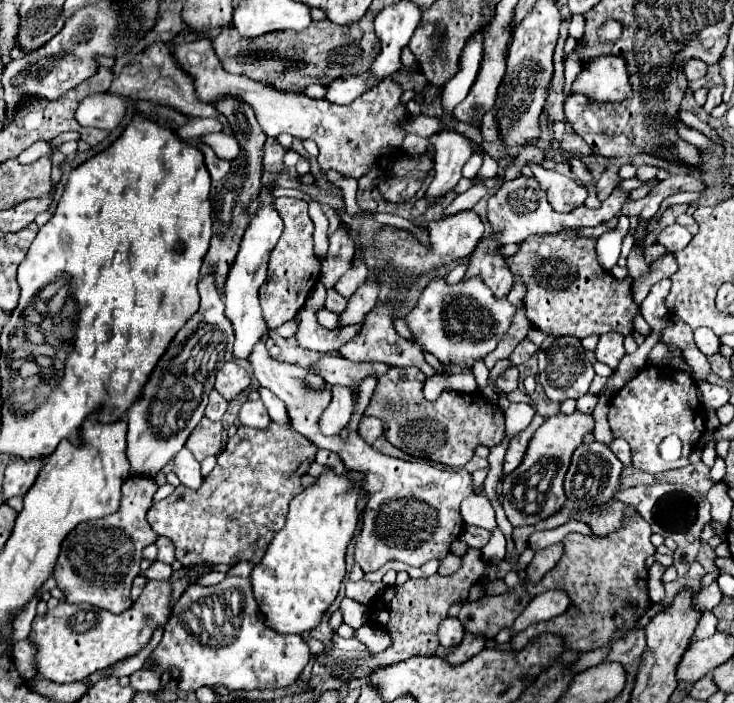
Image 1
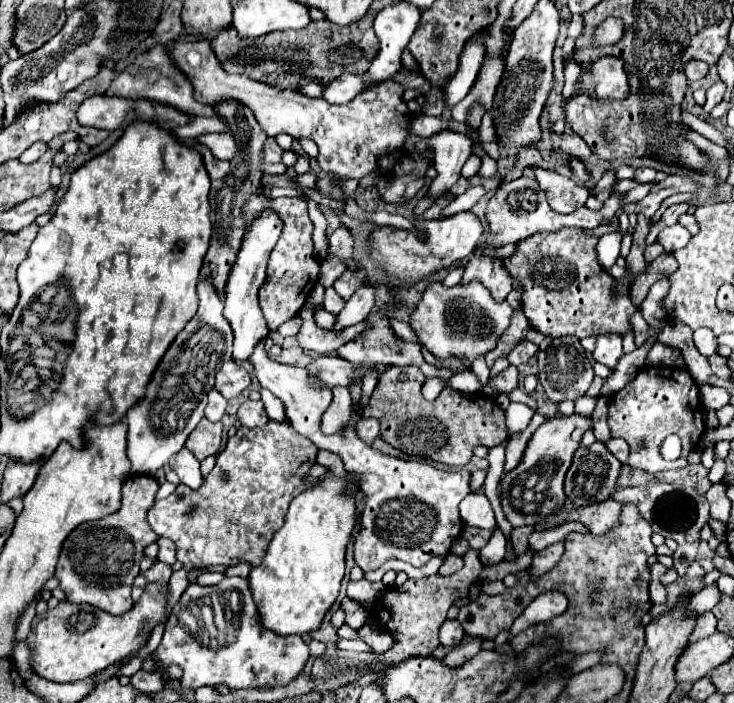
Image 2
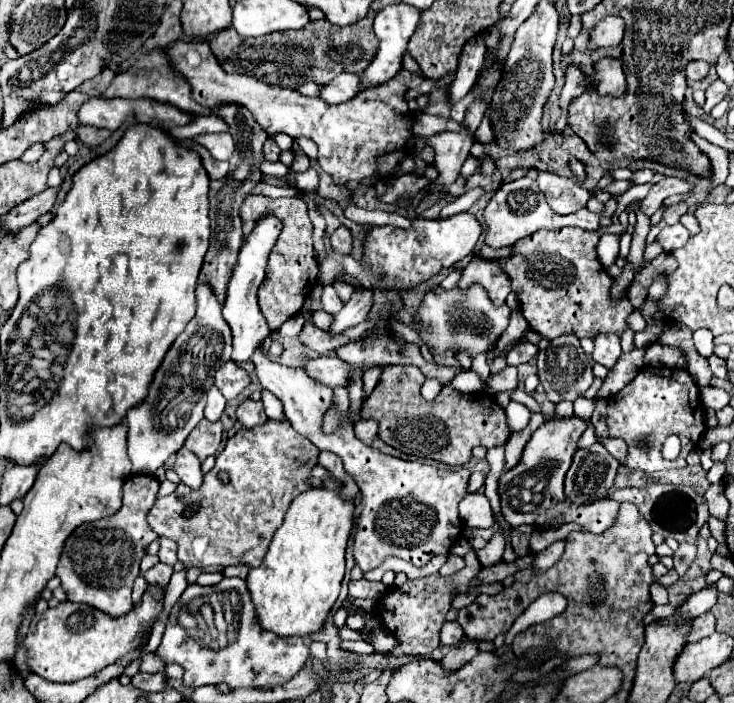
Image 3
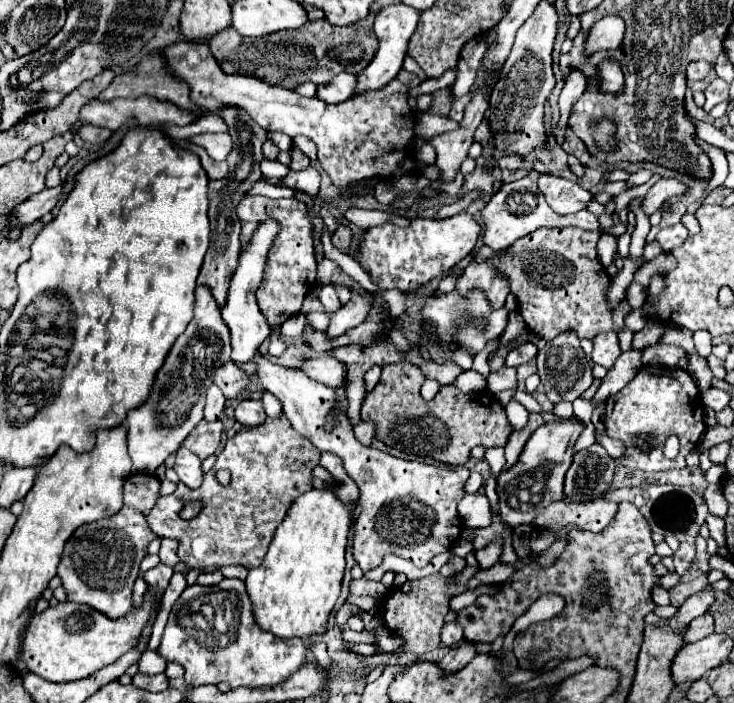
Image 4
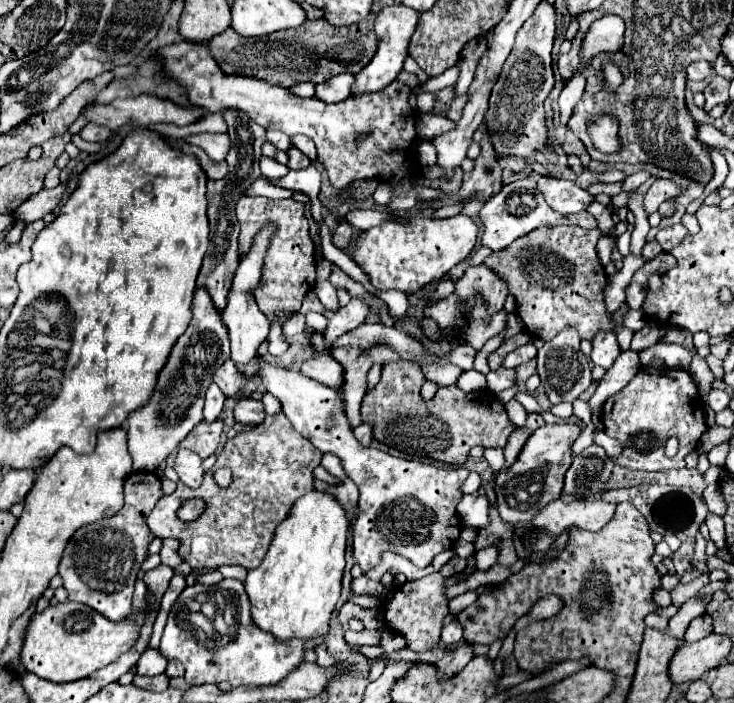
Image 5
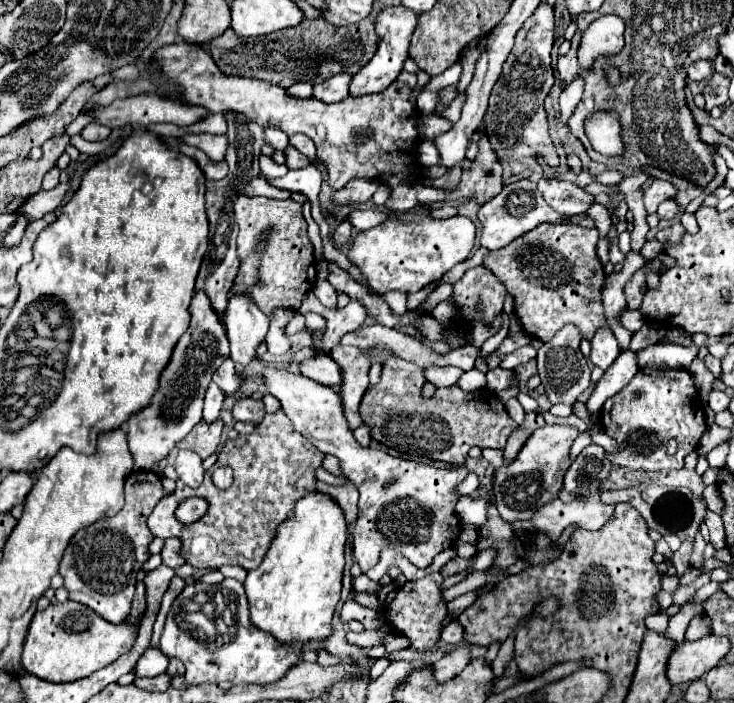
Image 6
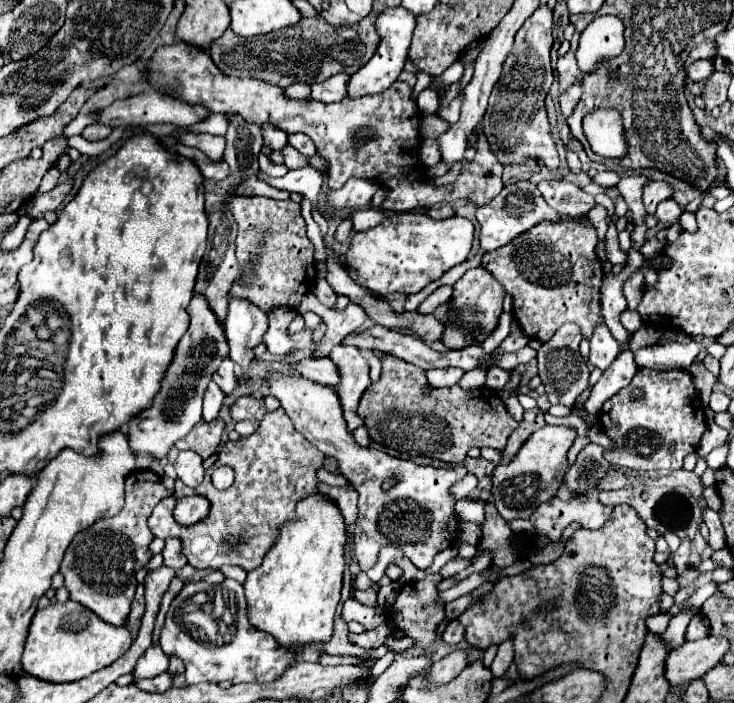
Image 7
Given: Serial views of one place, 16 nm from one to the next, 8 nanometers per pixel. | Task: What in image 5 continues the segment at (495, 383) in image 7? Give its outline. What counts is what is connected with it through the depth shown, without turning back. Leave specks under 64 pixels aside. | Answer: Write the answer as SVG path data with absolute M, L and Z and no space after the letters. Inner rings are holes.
M494 370L488 374L488 388L492 392L500 392L506 390L506 386L514 386L516 382L516 374L502 374L502 370Z

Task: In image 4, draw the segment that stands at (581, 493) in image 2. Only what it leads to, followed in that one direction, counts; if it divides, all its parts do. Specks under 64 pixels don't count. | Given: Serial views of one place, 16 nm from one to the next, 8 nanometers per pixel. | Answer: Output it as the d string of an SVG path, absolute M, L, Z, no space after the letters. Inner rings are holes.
M600 444L578 452L566 472L564 494L576 502L586 502L592 496L602 496L610 490L616 462Z

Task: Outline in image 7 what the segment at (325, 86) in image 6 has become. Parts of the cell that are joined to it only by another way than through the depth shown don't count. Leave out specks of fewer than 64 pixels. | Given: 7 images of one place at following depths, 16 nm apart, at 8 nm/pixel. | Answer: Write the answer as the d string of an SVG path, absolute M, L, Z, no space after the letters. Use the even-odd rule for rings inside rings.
M336 74L320 84L314 84L312 86L312 92L306 100L318 100L318 102L340 102L342 98L346 98L346 82L348 82L350 76L344 76L344 74Z

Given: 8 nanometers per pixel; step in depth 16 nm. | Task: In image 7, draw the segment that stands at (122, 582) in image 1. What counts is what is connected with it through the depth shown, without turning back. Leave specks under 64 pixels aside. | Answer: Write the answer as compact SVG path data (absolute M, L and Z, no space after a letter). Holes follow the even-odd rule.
M134 470L126 480L126 506L118 516L98 520L92 528L86 528L80 532L72 546L66 550L66 556L62 560L60 572L64 574L64 586L70 592L70 598L88 610L96 612L100 620L120 626L126 622L130 614L130 602L136 592L136 572L146 566L152 558L152 552L148 550L150 540L154 538L148 528L148 516L152 514L152 508L166 496L170 496L172 490L168 490L162 484L162 478L148 470Z

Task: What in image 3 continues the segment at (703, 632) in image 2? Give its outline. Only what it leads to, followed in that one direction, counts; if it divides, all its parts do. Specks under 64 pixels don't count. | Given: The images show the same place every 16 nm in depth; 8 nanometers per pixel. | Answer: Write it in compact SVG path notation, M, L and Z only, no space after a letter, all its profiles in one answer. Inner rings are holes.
M706 612L692 622L692 640L688 640L688 642L698 642L710 634L714 634L714 616L710 612Z

